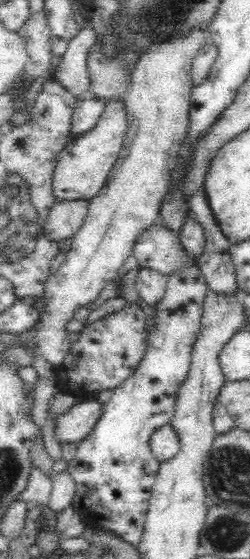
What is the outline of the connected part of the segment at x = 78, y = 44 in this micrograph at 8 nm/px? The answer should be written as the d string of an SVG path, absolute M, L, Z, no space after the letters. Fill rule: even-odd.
M84 25L84 29L71 40L67 43L62 61L54 67L52 77L68 93L78 98L92 88L88 75L87 53L96 44L96 32L90 25Z

